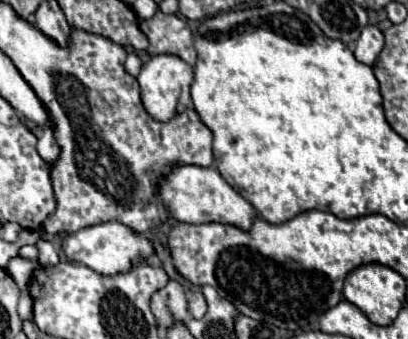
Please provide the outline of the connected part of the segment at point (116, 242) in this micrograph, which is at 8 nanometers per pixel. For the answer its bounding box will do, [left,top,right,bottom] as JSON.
[62,223,156,275]

